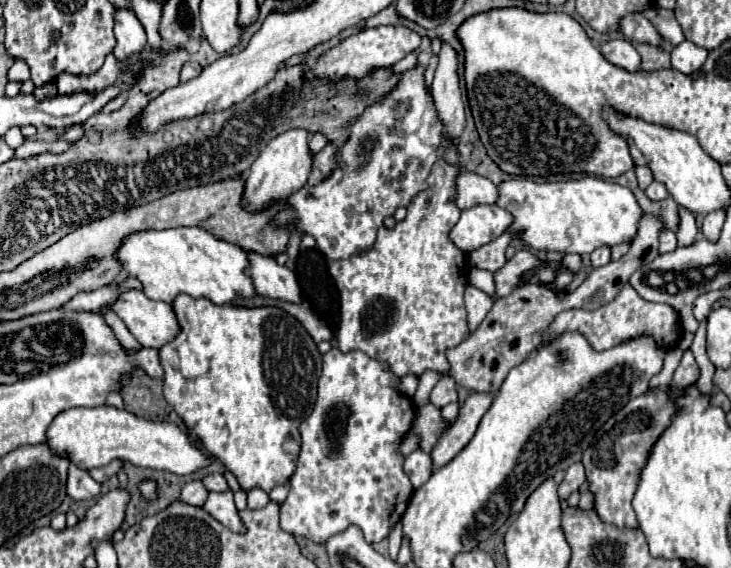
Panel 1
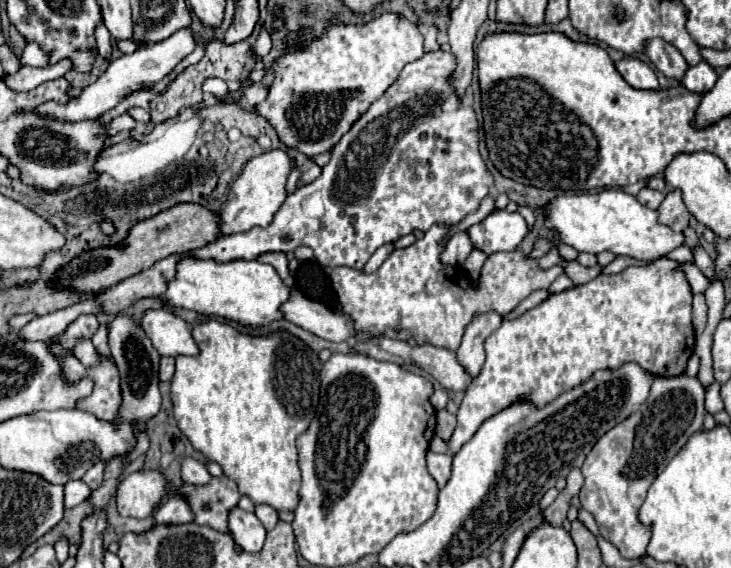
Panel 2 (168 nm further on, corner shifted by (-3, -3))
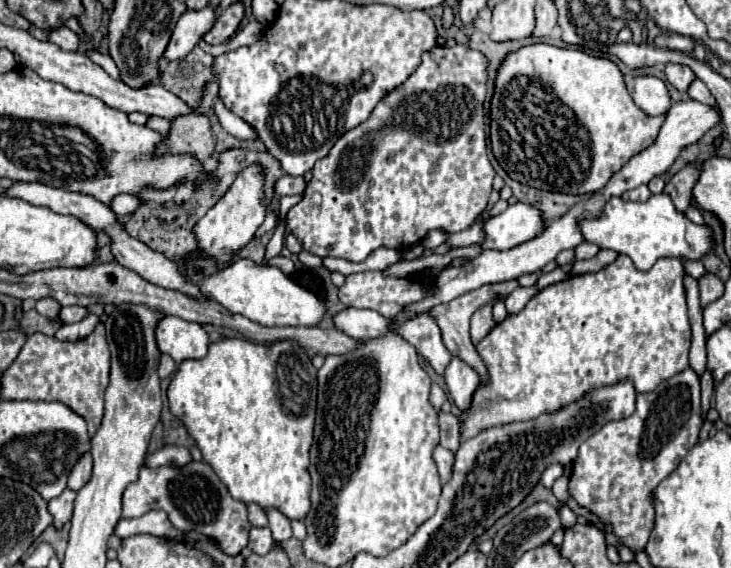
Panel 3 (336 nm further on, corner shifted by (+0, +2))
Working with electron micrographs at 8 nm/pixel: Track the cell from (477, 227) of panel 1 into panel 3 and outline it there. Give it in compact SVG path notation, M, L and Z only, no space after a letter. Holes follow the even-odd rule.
M531 203L509 205L501 215L487 219L483 249L507 251L545 231L543 211Z

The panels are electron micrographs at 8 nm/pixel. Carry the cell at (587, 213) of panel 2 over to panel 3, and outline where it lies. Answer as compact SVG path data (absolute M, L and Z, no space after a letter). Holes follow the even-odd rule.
M667 193L651 195L645 203L625 203L621 197L613 197L601 219L581 221L581 233L585 241L595 243L601 249L613 249L629 255L639 271L647 271L661 257L677 257L681 261L699 261L715 249L713 229L709 225L697 225L679 213Z

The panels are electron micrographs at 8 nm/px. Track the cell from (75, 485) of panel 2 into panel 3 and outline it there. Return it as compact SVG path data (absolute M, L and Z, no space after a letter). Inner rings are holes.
M65 489L57 499L51 499L49 501L49 513L53 515L53 527L55 529L61 529L71 519L75 495L77 495L75 491Z

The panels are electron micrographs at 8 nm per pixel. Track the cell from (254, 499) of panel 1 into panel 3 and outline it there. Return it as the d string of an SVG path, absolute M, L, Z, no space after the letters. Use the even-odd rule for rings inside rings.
M269 509L267 517L269 517L269 529L277 543L291 539L291 521L285 515L281 515L277 509Z

